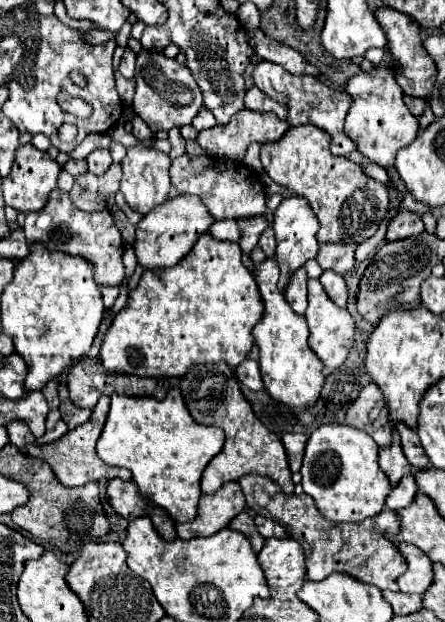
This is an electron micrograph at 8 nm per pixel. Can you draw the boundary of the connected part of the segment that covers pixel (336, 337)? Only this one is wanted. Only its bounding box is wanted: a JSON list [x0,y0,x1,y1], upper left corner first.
[305,279,355,375]

